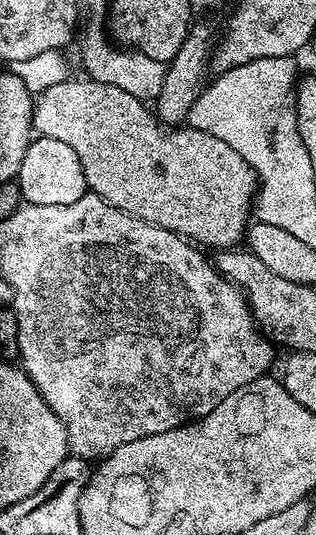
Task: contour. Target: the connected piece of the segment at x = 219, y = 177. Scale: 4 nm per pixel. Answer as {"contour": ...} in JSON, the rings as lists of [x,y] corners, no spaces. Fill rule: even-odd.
{"contour":[[[72,76],[67,82],[53,84],[53,88],[45,88],[45,92],[38,94],[33,102],[31,125],[36,135],[53,140],[62,140],[64,144],[69,144],[69,148],[73,148],[77,160],[81,160],[81,169],[85,171],[88,191],[96,194],[101,200],[113,204],[113,208],[121,208],[121,212],[125,212],[129,216],[137,216],[154,226],[173,230],[180,238],[186,238],[200,247],[208,248],[207,246],[212,246],[212,251],[215,252],[238,247],[244,241],[249,219],[253,214],[253,199],[257,193],[255,170],[239,155],[239,151],[231,147],[228,139],[218,138],[210,129],[171,128],[166,130],[159,119],[155,117],[152,107],[144,99],[129,96],[129,92],[124,92],[121,88],[113,88],[111,84],[93,82],[83,76],[80,76],[80,78],[79,76]]]}

